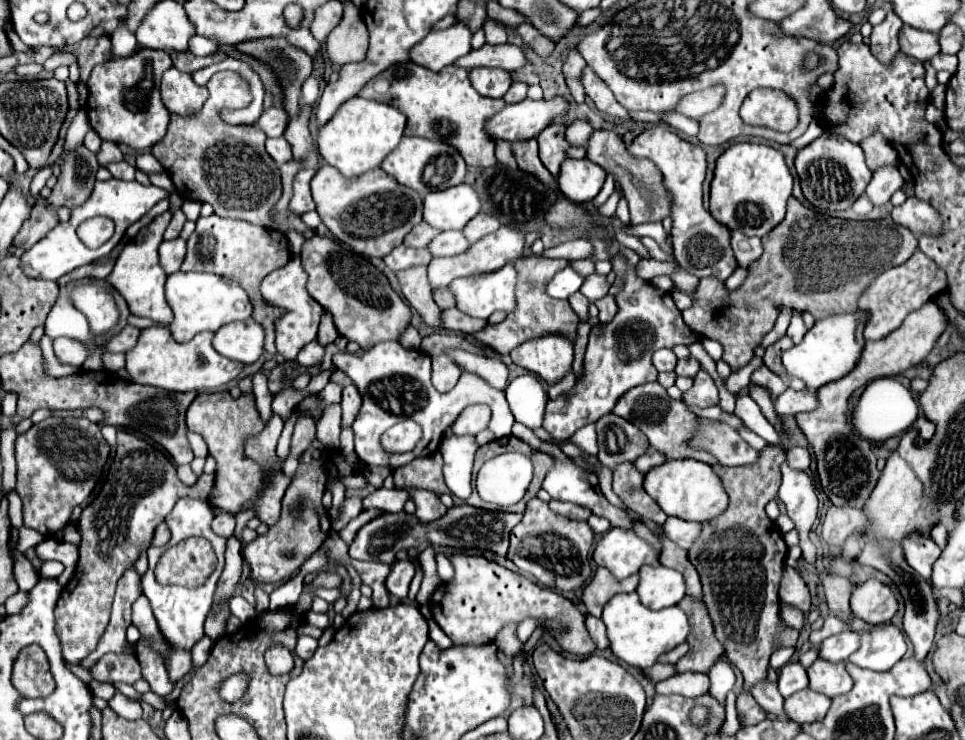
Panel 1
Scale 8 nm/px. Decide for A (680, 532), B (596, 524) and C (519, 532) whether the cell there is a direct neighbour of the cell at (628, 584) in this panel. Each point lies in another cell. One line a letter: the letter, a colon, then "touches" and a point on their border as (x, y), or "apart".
A: apart
B: apart
C: touches (588, 580)

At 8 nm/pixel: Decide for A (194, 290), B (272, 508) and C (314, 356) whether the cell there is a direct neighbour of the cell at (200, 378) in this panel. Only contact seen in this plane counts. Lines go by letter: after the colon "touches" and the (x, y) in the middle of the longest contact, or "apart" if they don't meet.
A: touches (191, 339)
B: touches (210, 392)
C: apart

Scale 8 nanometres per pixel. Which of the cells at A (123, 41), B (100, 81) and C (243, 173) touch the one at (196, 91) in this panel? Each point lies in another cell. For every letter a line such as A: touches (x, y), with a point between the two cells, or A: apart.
A: apart
B: touches (160, 94)
C: touches (195, 111)

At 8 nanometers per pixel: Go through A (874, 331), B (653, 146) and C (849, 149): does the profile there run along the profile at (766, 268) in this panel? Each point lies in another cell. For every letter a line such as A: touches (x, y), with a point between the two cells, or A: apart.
A: touches (881, 273)
B: touches (712, 277)
C: touches (819, 210)

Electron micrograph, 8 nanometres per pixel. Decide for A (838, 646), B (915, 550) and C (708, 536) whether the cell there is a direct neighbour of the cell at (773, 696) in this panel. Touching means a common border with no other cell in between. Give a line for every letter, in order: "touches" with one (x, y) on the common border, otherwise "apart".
A: apart
B: apart
C: touches (756, 684)

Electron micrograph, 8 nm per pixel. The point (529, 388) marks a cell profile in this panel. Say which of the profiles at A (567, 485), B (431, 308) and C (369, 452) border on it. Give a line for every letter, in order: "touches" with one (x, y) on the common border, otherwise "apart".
A: touches (525, 425)
B: apart
C: touches (508, 406)

